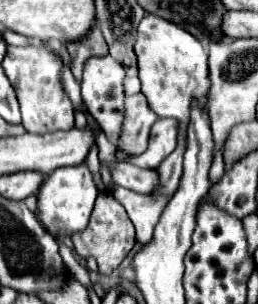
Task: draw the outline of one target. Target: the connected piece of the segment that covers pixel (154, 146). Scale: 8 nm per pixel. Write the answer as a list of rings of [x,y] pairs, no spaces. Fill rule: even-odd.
[[[159,118],[151,128],[149,148],[139,156],[129,157],[116,149],[116,157],[120,162],[131,162],[139,168],[157,168],[177,146],[177,122],[169,122],[167,118]]]

